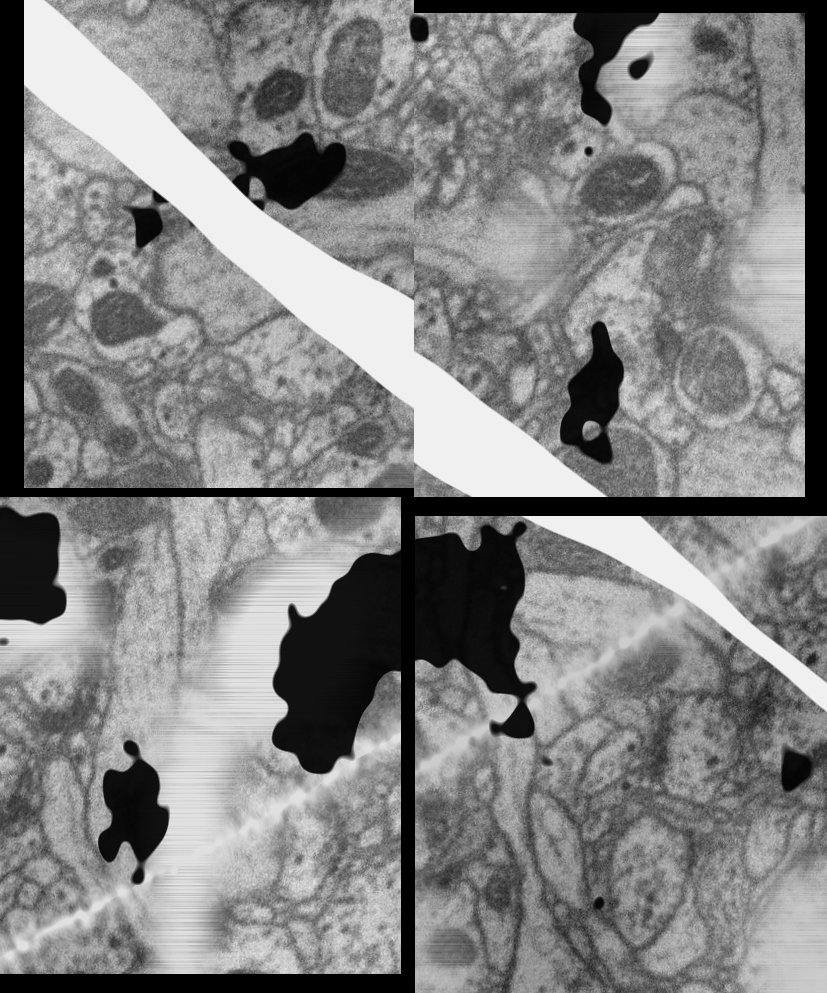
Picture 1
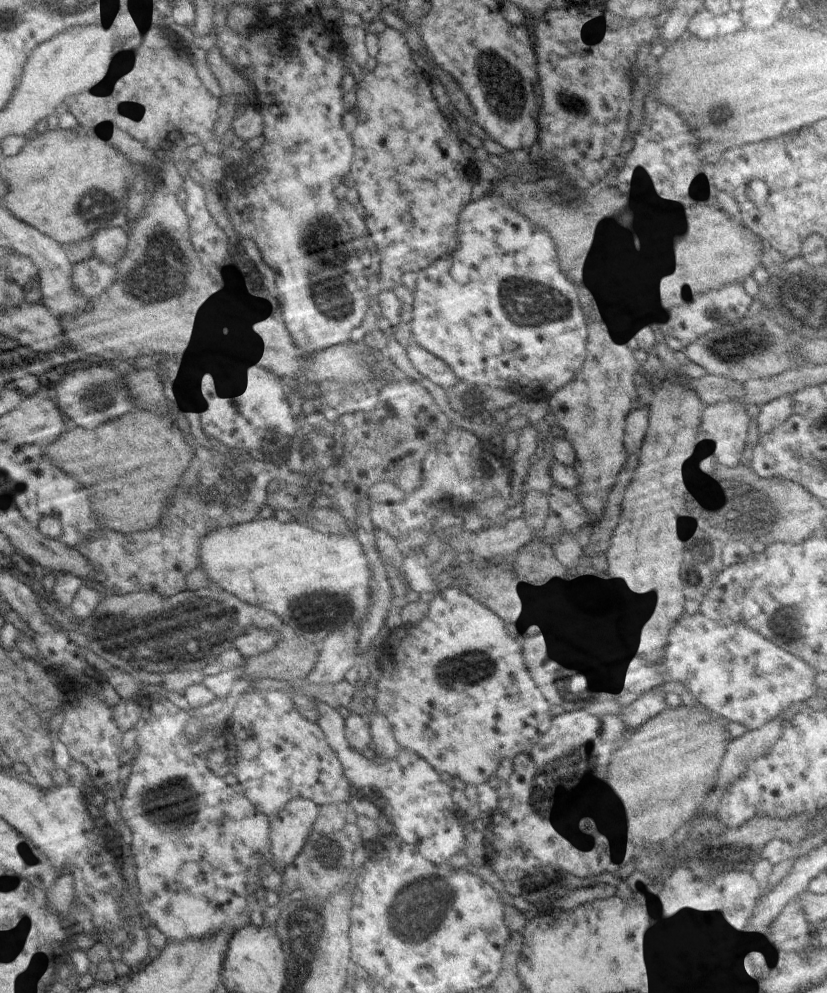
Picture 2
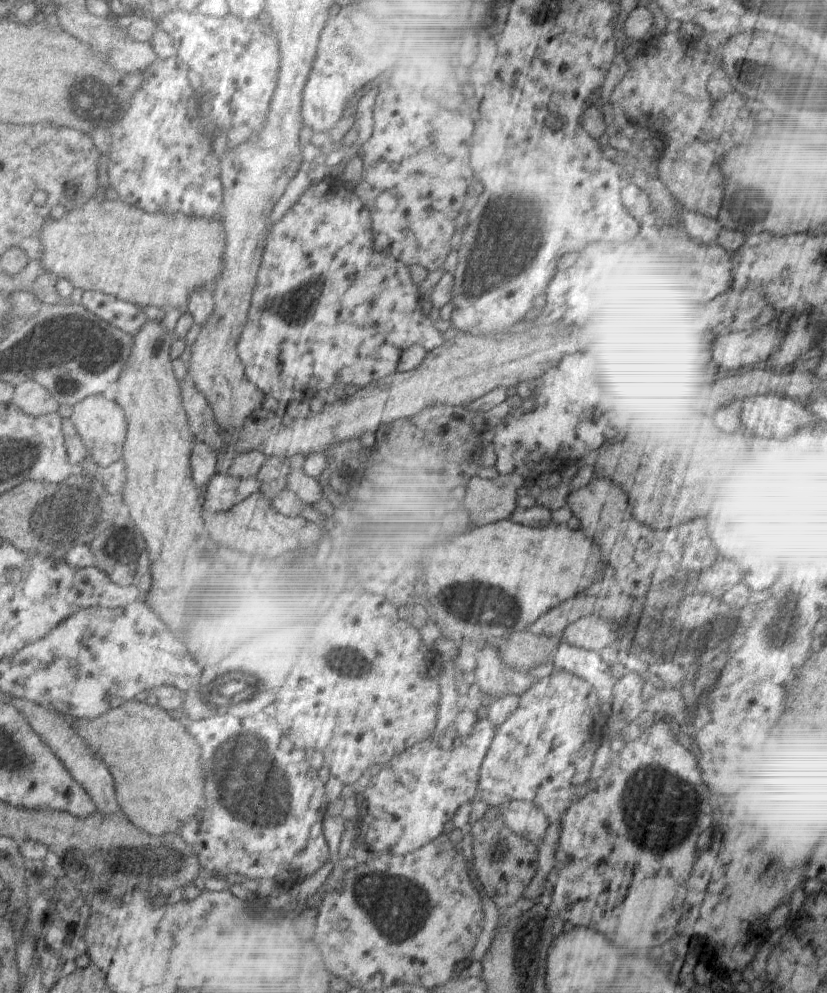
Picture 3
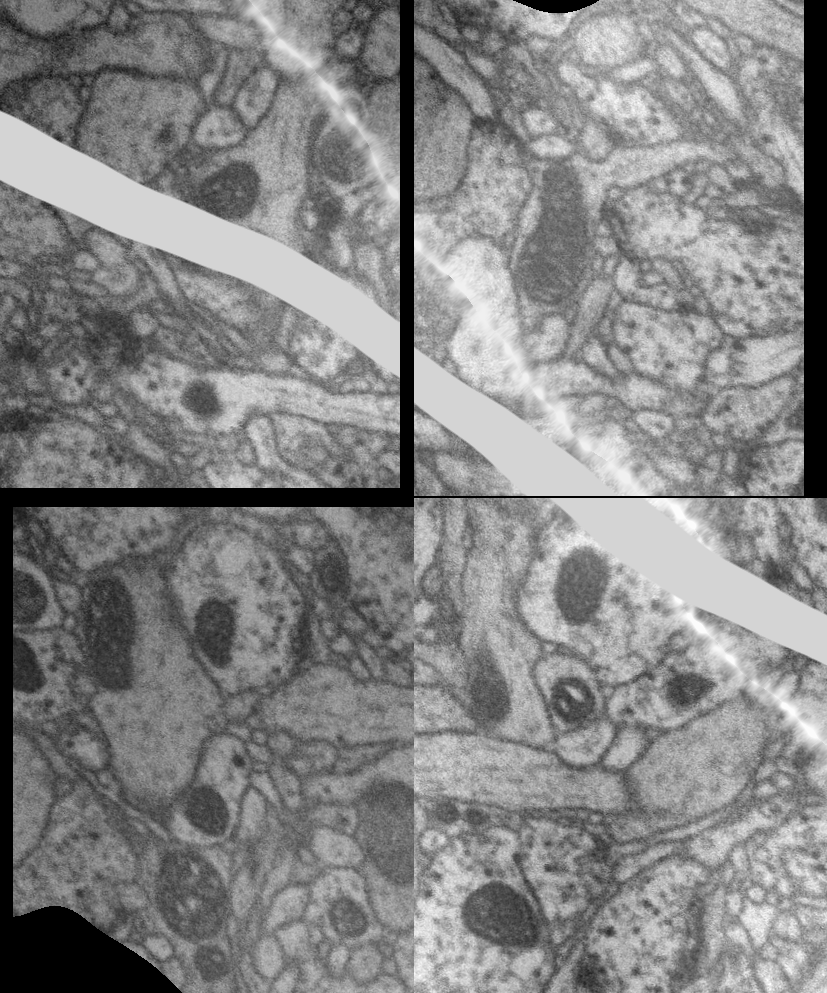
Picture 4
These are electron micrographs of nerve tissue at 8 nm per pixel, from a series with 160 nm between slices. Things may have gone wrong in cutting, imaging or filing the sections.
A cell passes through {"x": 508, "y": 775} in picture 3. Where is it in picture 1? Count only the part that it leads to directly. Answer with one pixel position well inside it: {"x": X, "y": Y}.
{"x": 562, "y": 767}

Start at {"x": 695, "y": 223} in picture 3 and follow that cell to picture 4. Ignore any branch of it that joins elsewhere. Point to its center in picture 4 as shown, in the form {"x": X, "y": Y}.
{"x": 220, "y": 127}

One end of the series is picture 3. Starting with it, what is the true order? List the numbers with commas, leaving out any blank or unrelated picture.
3, 2, 4, 1

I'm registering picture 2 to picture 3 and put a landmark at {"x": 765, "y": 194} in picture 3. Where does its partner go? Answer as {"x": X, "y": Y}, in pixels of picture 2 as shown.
{"x": 61, "y": 194}

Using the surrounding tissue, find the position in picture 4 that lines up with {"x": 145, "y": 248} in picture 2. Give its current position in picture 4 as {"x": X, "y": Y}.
{"x": 204, "y": 183}

